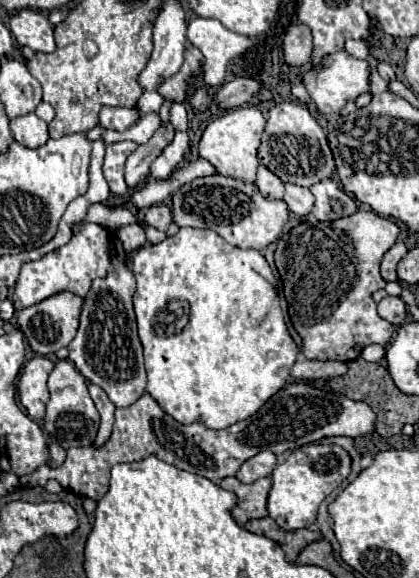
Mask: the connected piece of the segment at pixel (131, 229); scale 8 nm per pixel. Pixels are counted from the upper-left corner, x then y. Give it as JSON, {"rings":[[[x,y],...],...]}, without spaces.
{"rings":[[[125,225],[125,227],[121,227],[117,231],[117,237],[119,237],[119,241],[121,241],[121,245],[123,245],[123,249],[127,253],[133,253],[133,251],[137,251],[139,247],[143,247],[147,243],[145,231],[139,225]]]}

